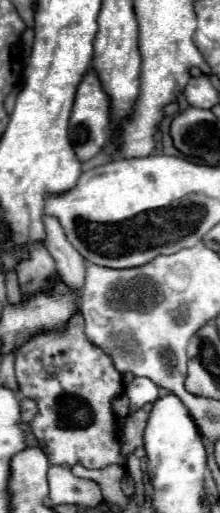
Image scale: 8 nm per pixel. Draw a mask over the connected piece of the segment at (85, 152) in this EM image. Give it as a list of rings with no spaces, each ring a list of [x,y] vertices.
[[[90,70],[82,78],[82,82],[76,90],[74,108],[70,114],[70,142],[72,142],[72,148],[78,156],[78,160],[86,162],[86,160],[94,158],[102,150],[102,146],[108,142],[108,134],[110,134],[110,98],[102,90],[96,72]]]

